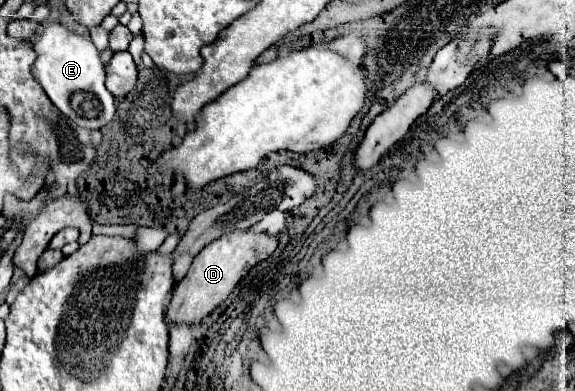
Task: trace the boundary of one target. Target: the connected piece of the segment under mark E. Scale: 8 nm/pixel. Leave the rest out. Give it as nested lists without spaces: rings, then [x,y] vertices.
[[[48,23],[38,41],[34,41],[36,61],[32,75],[46,91],[50,101],[76,125],[100,129],[114,119],[114,97],[104,87],[104,65],[92,41],[68,31],[60,23]]]

